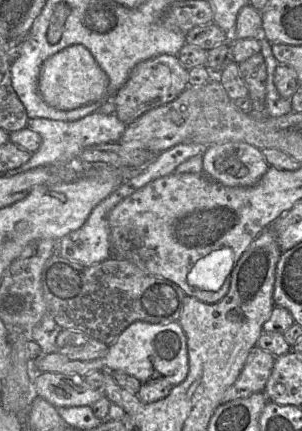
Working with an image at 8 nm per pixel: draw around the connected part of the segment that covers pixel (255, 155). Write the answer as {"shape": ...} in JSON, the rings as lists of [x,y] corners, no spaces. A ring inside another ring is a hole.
{"shape":[[[244,142],[209,145],[203,154],[203,173],[228,187],[251,187],[268,168],[262,150]]]}

